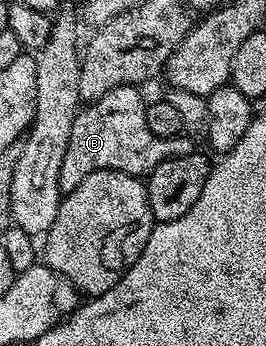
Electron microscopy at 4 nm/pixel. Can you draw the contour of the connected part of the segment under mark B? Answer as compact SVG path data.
M119 87L102 93L102 97L81 106L76 113L73 129L70 132L66 155L62 158L58 185L61 192L78 189L86 177L95 171L121 171L127 175L146 177L162 161L175 155L191 155L194 151L193 140L187 137L163 139L154 137L146 125L146 99L140 96L141 88Z

